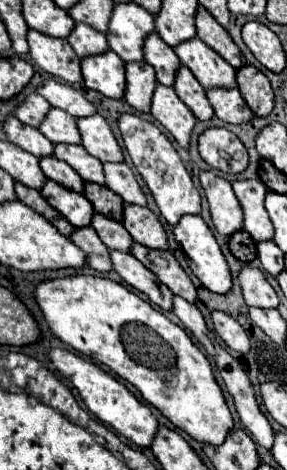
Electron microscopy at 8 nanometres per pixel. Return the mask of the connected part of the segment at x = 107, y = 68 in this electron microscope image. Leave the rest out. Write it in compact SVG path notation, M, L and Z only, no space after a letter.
M110 51L94 57L84 57L82 59L84 85L110 99L122 99L126 91L124 65L126 63L118 61L118 57L114 57L114 53Z

